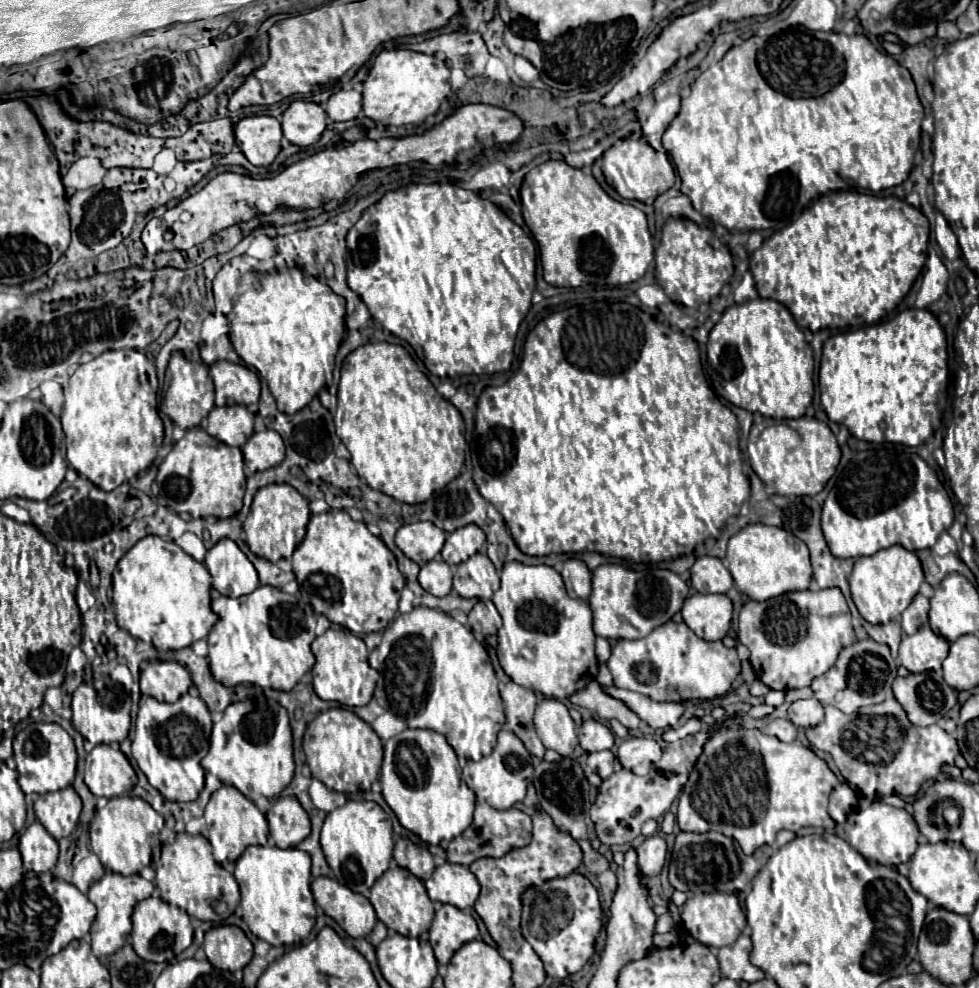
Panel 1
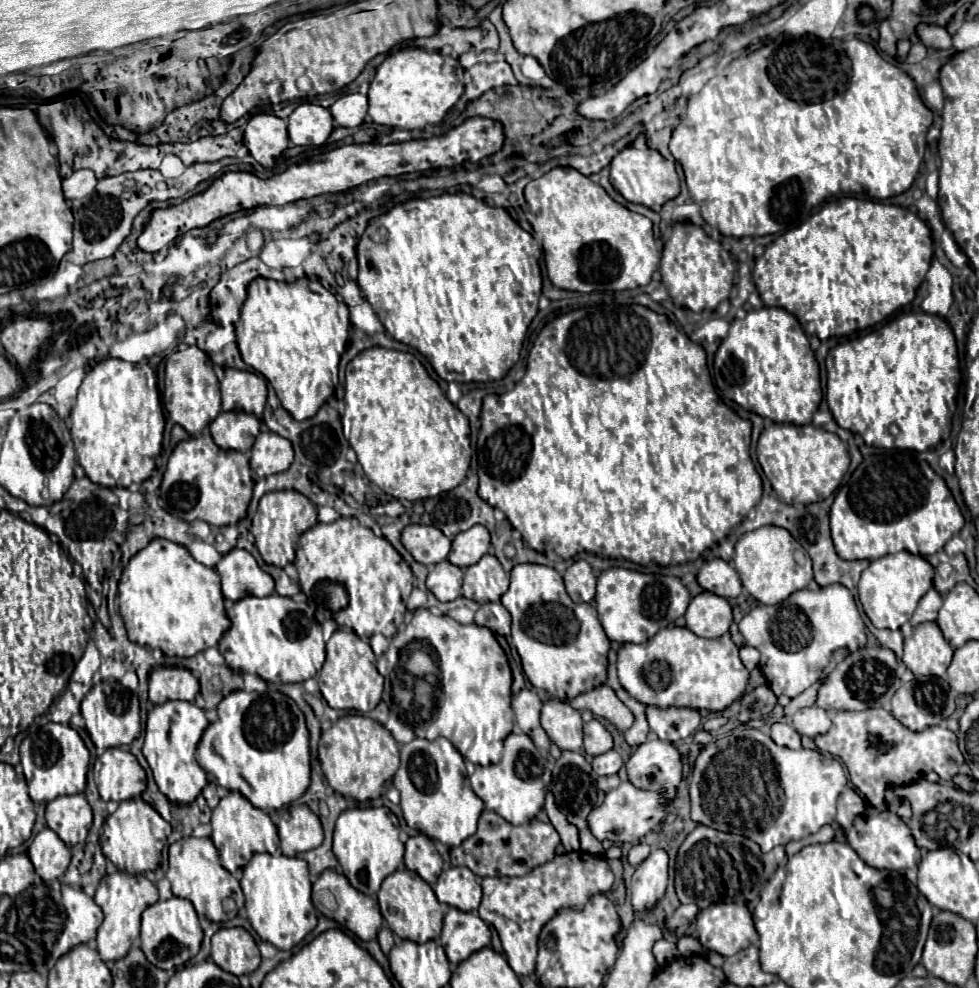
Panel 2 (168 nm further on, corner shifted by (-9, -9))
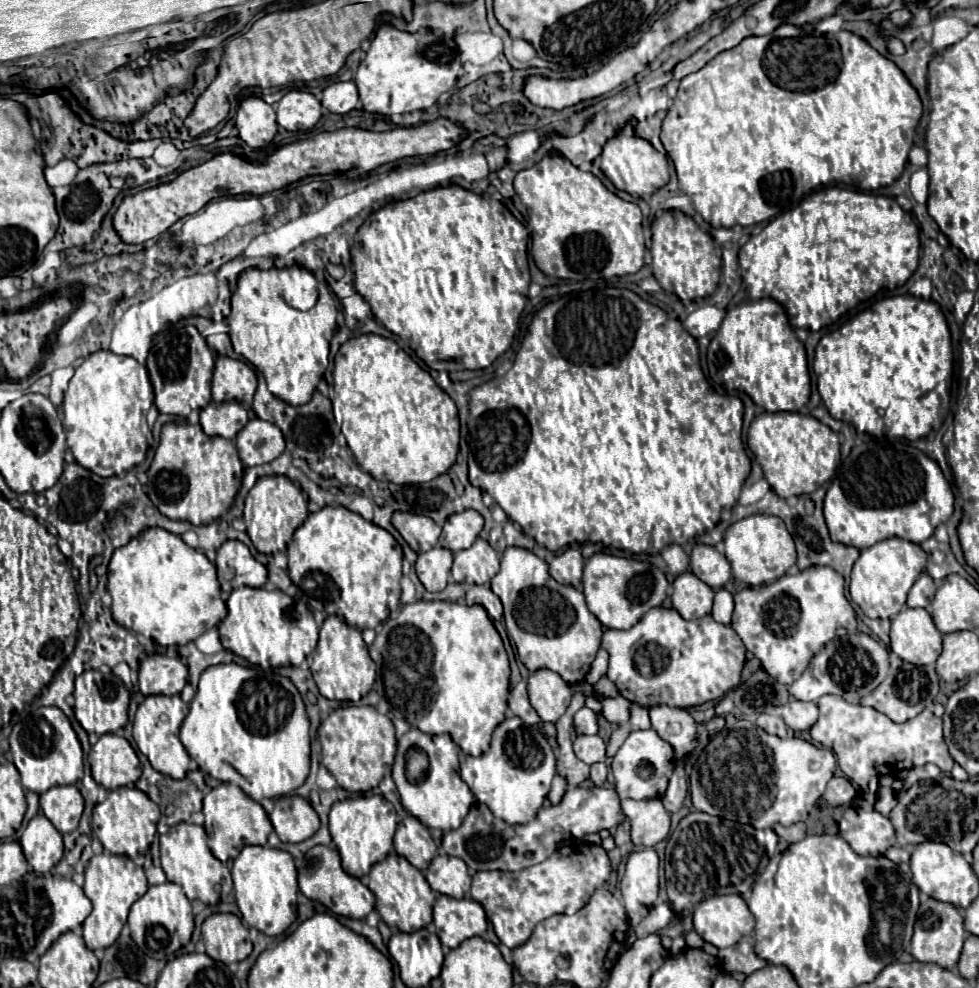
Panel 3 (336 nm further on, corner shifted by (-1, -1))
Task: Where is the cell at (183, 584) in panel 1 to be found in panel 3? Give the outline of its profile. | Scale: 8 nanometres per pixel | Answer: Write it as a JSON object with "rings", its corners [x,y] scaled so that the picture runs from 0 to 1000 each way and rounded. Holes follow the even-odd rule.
{"rings":[[[147,535],[131,552],[116,558],[110,572],[114,624],[121,633],[161,653],[190,653],[231,624],[221,574],[210,562],[192,554],[186,544],[163,535]]]}

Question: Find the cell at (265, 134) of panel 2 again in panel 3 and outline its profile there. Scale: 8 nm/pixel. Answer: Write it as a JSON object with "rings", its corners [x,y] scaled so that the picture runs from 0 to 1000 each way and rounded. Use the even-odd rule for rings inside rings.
{"rings":[[[253,98],[243,108],[241,129],[243,129],[245,141],[257,151],[272,149],[284,133],[282,114],[278,106],[274,106],[272,102],[264,98]]]}

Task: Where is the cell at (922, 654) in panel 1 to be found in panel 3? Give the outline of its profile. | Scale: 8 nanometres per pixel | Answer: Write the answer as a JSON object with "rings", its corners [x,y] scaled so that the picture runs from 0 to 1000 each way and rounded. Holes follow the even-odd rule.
{"rings":[[[921,616],[911,624],[909,657],[923,669],[934,673],[954,673],[962,661],[962,643],[952,635],[946,616]]]}

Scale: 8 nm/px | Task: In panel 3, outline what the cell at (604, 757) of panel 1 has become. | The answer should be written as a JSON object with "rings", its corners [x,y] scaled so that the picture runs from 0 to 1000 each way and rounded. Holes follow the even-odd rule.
{"rings":[[[592,744],[586,750],[586,760],[588,766],[601,774],[619,770],[619,752],[611,744]]]}

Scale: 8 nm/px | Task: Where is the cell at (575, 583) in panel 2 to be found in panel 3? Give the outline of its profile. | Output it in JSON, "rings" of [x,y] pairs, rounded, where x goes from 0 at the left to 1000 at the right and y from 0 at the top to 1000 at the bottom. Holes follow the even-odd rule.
{"rings":[[[578,556],[562,570],[562,582],[574,592],[584,592],[590,596],[594,590],[594,574],[594,560],[590,556]]]}

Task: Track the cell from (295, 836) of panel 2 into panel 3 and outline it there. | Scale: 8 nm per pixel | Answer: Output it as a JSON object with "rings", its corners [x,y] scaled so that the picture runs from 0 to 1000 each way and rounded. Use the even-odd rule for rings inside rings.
{"rings":[[[292,805],[282,809],[276,831],[288,853],[306,853],[319,847],[327,837],[323,821],[313,809],[304,805]]]}

